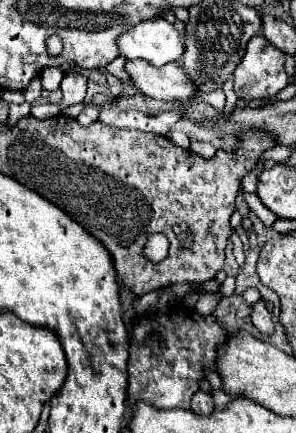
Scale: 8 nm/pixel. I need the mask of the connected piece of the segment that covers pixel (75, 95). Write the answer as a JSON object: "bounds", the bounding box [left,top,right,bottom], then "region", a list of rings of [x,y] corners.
{"bounds":[61,71,87,109],"region":[[[75,71],[65,73],[63,81],[61,81],[61,91],[63,91],[63,101],[61,101],[61,109],[67,109],[71,105],[83,103],[85,99],[85,91],[87,91],[87,77]]]}

